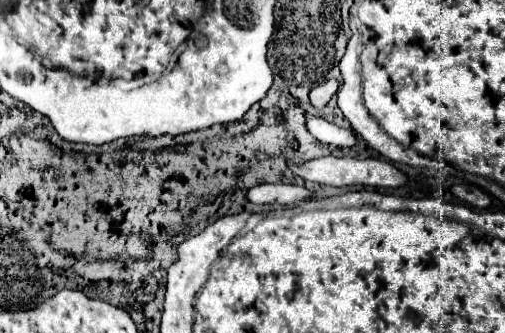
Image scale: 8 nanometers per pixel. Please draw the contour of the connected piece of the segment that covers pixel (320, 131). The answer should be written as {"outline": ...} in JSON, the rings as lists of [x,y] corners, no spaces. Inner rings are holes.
{"outline":[[[313,117],[307,121],[307,129],[311,131],[311,135],[327,145],[335,145],[335,147],[353,147],[357,145],[357,139],[353,135],[353,131],[349,129],[341,129],[321,117]]]}

